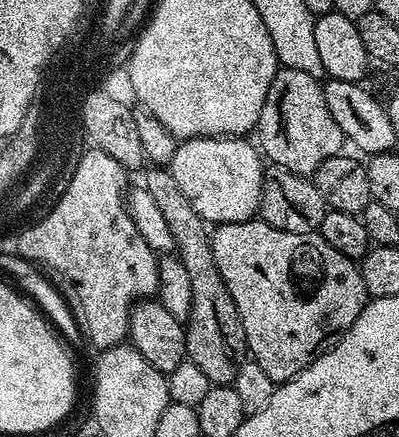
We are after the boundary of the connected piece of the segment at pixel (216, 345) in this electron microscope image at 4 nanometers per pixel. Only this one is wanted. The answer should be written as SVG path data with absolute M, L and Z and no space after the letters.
M152 166L144 174L142 186L154 197L154 202L158 202L158 210L162 210L166 224L170 226L175 253L190 274L193 300L184 330L187 359L201 368L214 386L235 385L238 370L249 359L250 353L246 330L242 330L242 318L238 318L234 298L230 298L226 282L222 282L222 274L218 274L218 266L214 262L209 225L200 217L198 210L190 206L186 194L182 194L174 174L167 167Z

